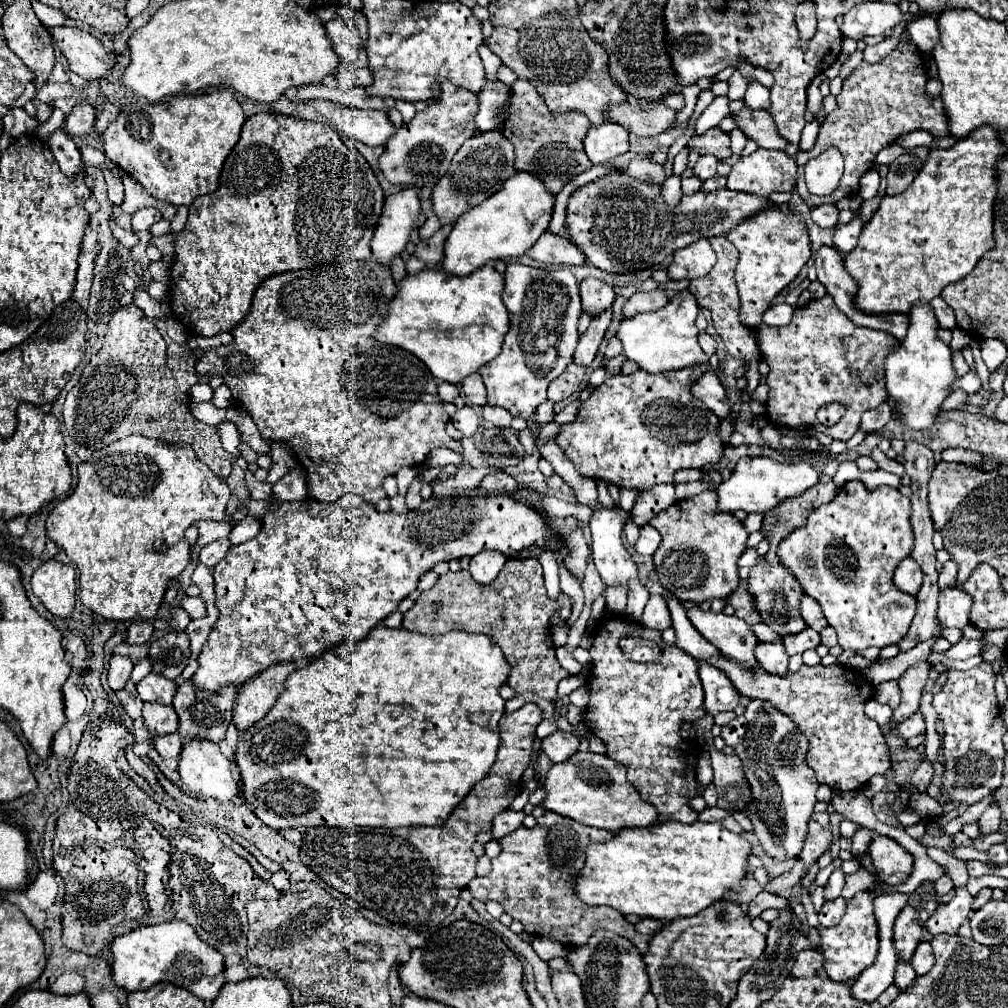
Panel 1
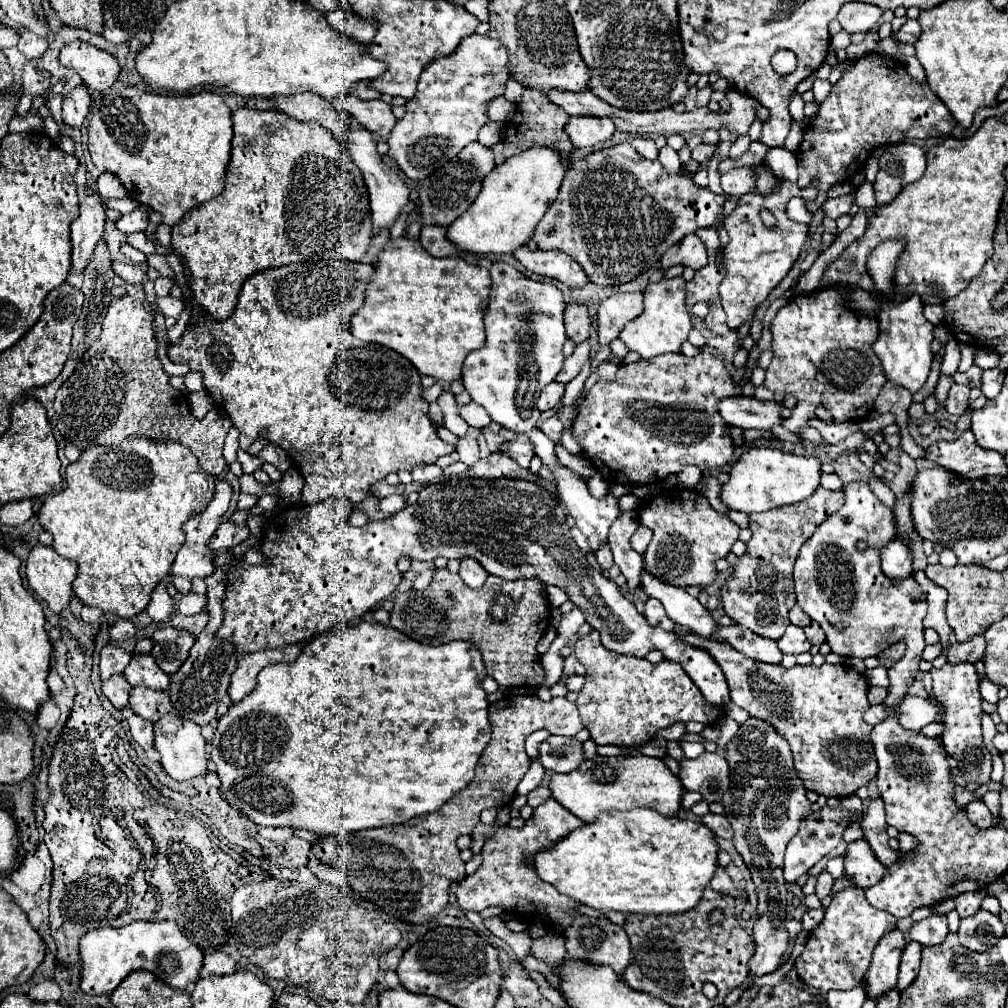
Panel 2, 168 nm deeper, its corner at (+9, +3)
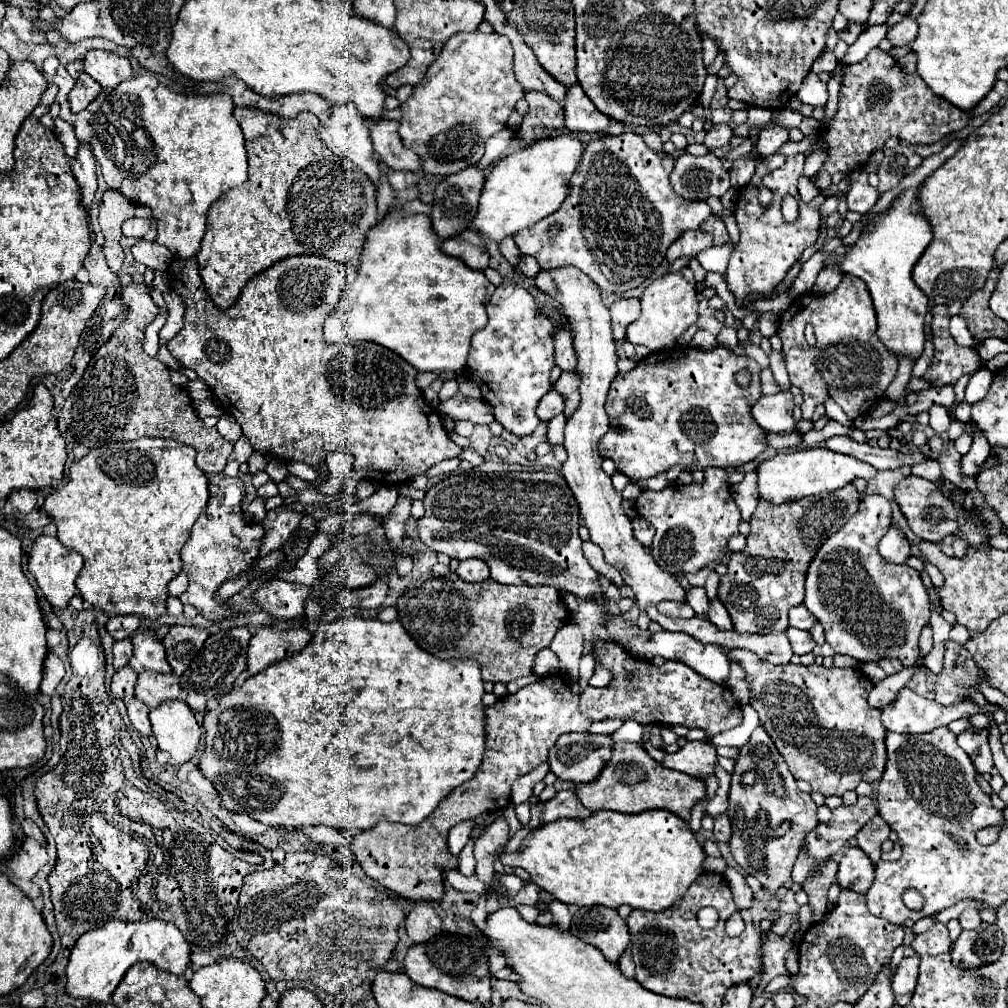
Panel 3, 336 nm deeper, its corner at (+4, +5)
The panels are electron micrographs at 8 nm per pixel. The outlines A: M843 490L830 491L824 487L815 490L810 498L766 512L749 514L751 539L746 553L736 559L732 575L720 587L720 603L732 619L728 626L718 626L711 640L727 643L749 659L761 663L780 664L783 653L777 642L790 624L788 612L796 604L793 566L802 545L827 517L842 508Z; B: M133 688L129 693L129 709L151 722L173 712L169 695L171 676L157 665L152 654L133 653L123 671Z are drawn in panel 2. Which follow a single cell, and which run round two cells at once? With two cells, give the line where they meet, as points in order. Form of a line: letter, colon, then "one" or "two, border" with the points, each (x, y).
A: two, border (732, 623), (743, 625), (760, 636), (774, 638), (777, 641)
B: two, border (132, 687), (143, 684), (149, 688), (168, 690)

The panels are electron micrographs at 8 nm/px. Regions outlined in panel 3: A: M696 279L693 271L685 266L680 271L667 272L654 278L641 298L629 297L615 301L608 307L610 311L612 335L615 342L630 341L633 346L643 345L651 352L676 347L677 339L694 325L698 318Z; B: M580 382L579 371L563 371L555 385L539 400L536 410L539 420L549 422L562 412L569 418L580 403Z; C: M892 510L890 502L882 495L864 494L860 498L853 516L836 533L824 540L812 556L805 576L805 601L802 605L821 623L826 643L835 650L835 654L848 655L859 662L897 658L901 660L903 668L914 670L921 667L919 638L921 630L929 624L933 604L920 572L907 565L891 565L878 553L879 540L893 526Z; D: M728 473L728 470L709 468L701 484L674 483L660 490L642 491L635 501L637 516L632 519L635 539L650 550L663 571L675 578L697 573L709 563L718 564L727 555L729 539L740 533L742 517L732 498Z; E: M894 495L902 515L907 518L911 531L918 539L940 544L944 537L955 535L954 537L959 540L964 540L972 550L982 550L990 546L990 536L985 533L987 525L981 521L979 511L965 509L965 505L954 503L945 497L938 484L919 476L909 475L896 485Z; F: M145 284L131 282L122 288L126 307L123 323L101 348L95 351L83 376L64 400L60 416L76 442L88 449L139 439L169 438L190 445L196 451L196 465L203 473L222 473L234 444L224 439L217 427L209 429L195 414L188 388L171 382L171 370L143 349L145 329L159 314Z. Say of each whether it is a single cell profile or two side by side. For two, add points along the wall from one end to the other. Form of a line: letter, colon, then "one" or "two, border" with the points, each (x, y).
A: two, border (640, 299), (640, 314), (626, 328), (626, 339)
B: two, border (551, 388), (554, 388), (561, 395), (563, 411)
C: one
D: two, border (637, 514), (643, 516), (655, 529), (650, 549)
E: one
F: one

